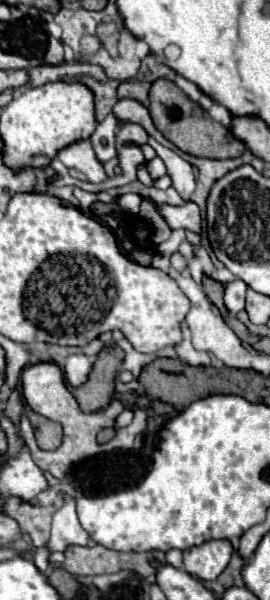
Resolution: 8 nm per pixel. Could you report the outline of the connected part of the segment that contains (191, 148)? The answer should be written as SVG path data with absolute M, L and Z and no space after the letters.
M157 79L149 91L149 113L153 117L155 127L173 141L181 151L195 155L195 157L209 157L209 159L233 159L241 157L245 151L245 143L239 141L227 127L211 119L211 115L187 93L183 93L173 81Z

